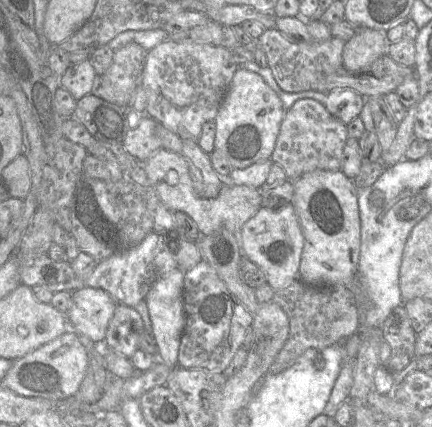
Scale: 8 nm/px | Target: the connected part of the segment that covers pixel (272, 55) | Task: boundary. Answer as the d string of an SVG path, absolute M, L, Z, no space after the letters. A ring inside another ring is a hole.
M276 28L263 31L257 41L267 57L267 66L271 69L274 79L280 88L288 93L314 91L322 77L327 77L343 68L343 48L346 41L331 37L327 41L311 41L309 43L294 43L286 39Z

